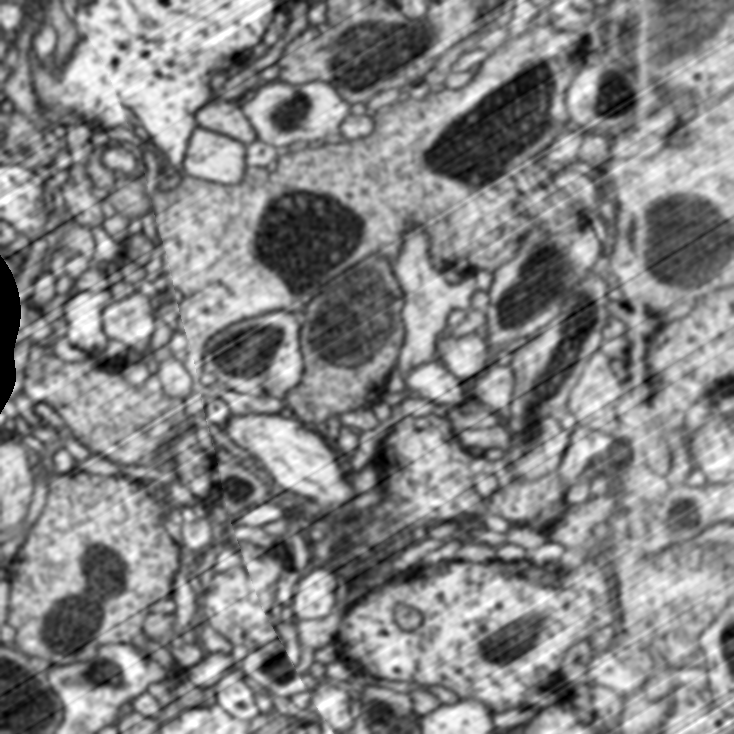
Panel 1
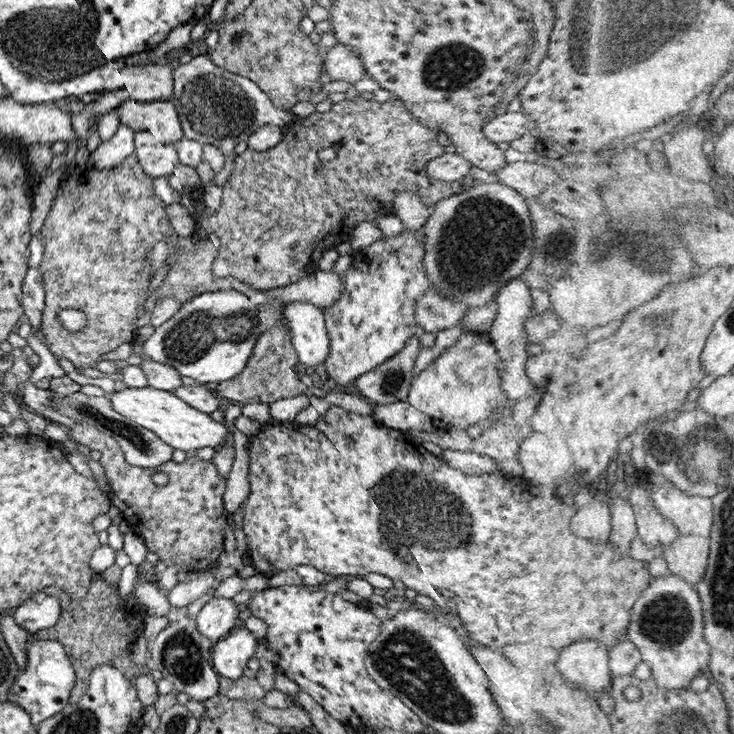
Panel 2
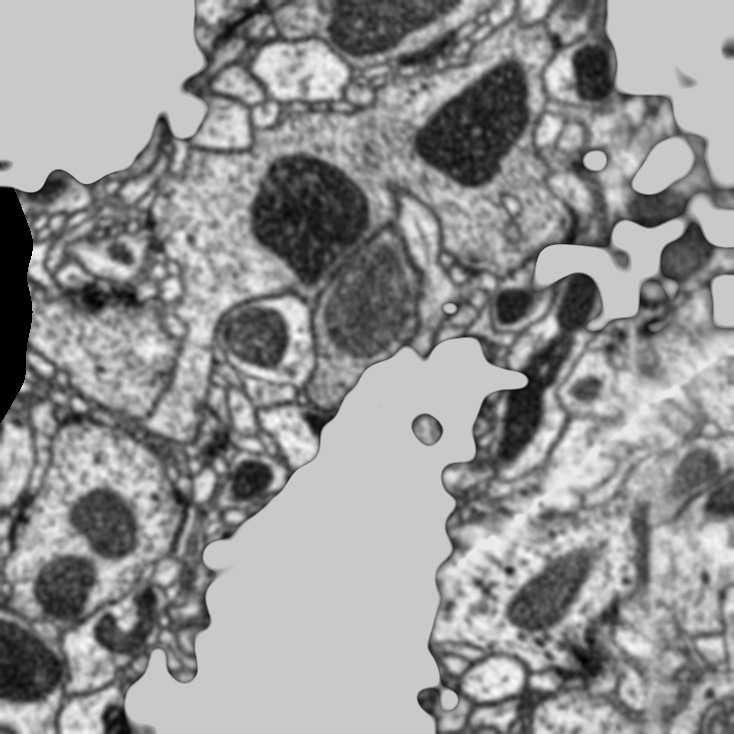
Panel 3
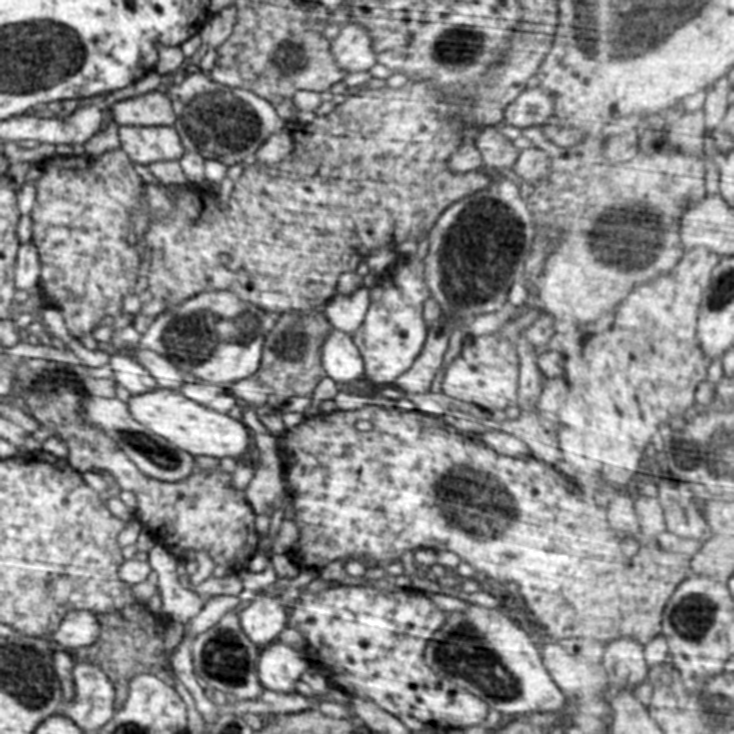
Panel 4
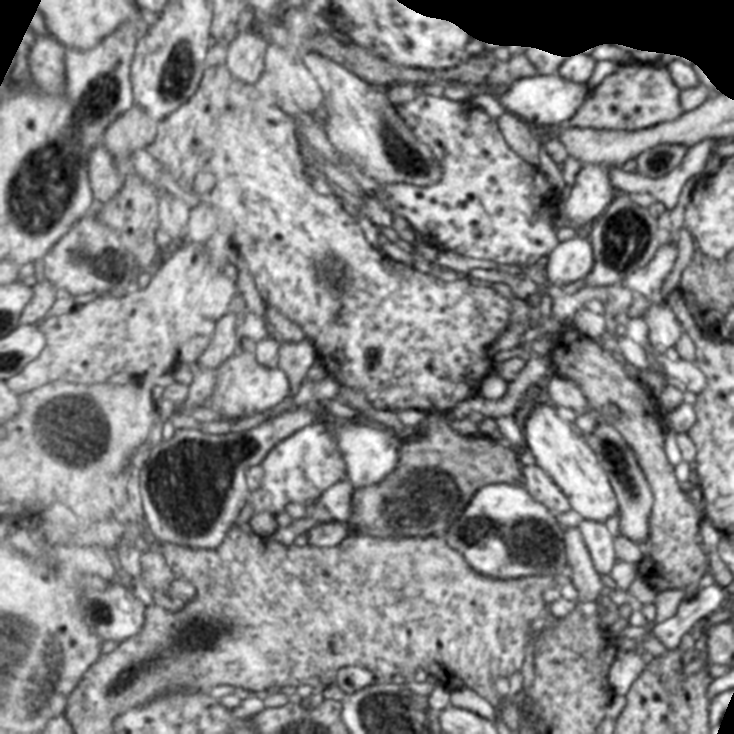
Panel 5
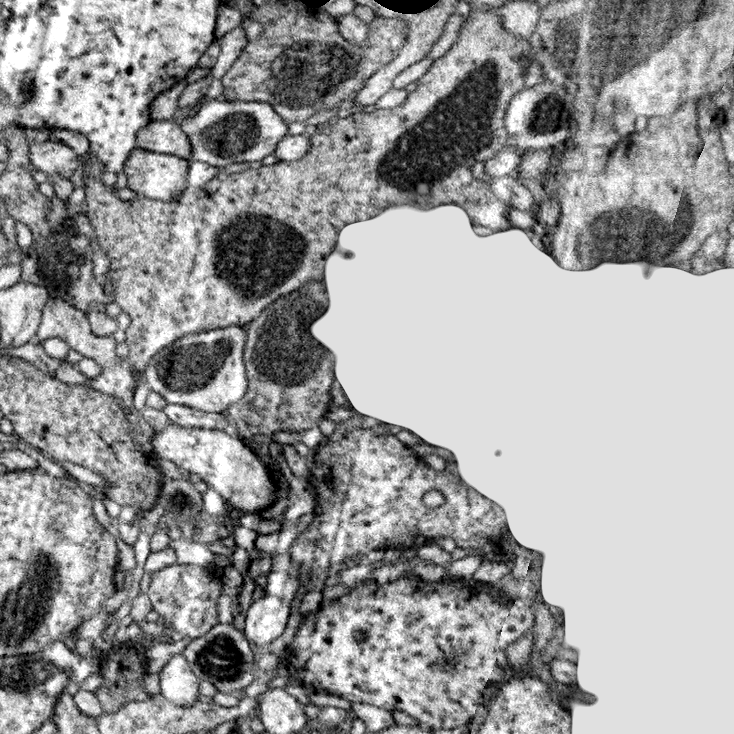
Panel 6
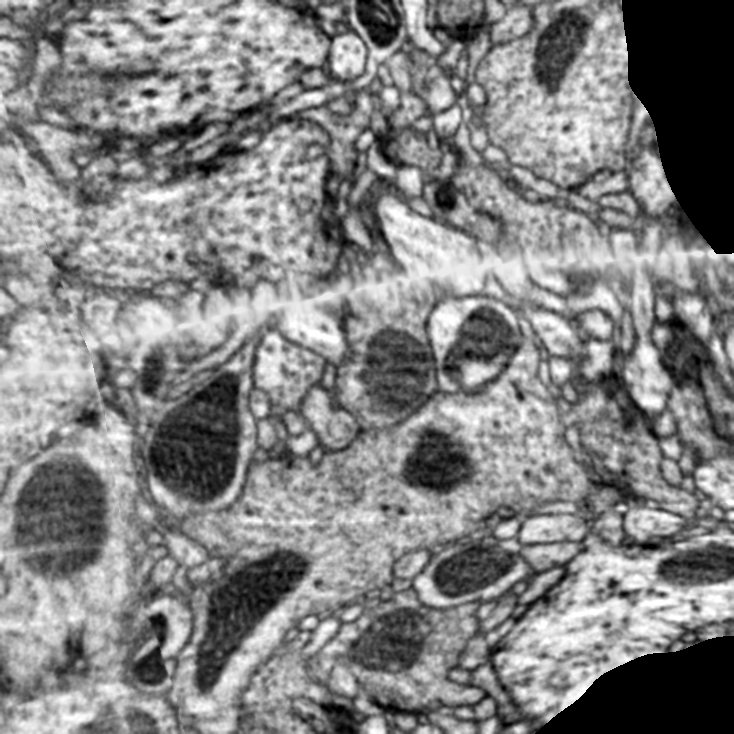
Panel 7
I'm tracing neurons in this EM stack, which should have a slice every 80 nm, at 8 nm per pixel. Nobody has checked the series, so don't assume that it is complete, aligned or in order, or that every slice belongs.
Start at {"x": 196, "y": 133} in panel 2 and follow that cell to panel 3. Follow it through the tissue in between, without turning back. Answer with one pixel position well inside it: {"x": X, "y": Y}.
{"x": 313, "y": 70}

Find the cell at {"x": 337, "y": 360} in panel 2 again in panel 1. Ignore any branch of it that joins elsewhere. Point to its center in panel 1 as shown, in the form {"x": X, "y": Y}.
{"x": 465, "y": 356}

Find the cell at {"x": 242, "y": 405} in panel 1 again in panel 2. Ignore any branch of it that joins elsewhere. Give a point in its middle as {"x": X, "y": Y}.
{"x": 197, "y": 398}

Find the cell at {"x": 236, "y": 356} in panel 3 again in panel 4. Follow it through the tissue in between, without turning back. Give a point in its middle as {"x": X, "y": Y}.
{"x": 217, "y": 338}

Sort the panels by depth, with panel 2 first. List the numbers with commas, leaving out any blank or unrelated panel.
2, 4, 5, 7, 6, 1, 3

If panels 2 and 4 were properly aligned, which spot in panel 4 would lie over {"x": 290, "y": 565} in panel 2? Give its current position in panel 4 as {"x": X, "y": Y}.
{"x": 334, "y": 563}

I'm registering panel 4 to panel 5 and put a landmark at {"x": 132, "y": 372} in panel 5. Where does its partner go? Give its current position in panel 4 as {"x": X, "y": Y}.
{"x": 596, "y": 336}

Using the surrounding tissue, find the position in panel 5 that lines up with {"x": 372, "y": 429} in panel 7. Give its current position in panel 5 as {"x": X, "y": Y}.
{"x": 359, "y": 542}

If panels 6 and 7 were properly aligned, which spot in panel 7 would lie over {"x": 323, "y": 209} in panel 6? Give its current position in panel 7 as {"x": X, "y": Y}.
{"x": 374, "y": 515}

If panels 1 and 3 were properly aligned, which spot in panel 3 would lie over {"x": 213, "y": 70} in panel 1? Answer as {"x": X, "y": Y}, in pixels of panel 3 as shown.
{"x": 214, "y": 33}

